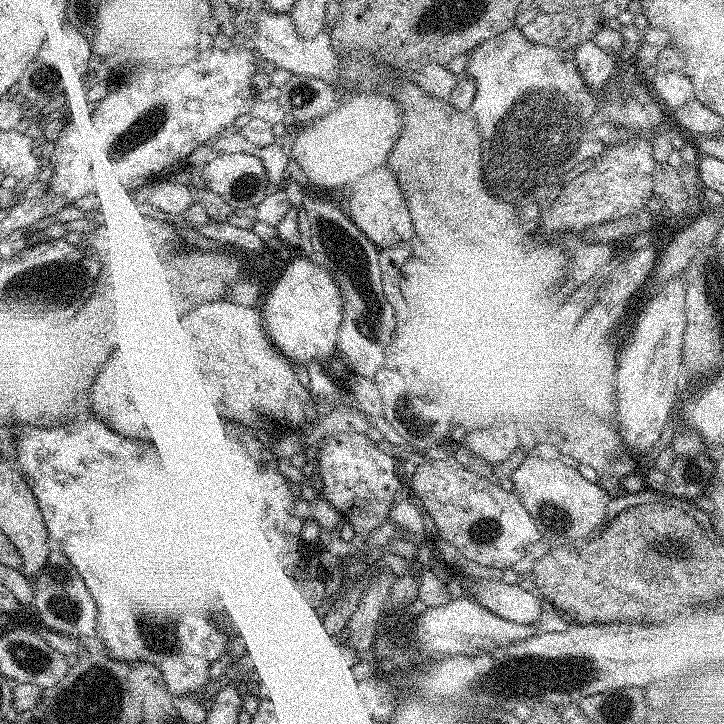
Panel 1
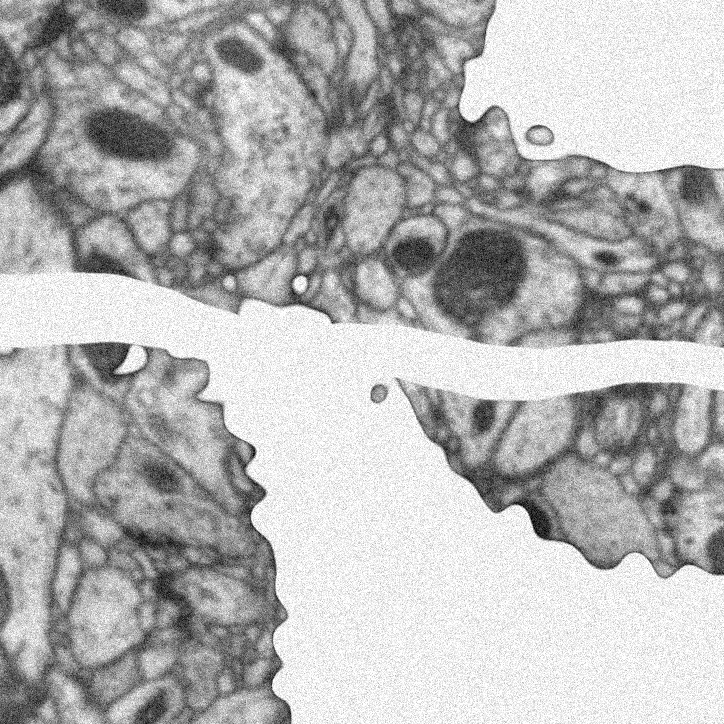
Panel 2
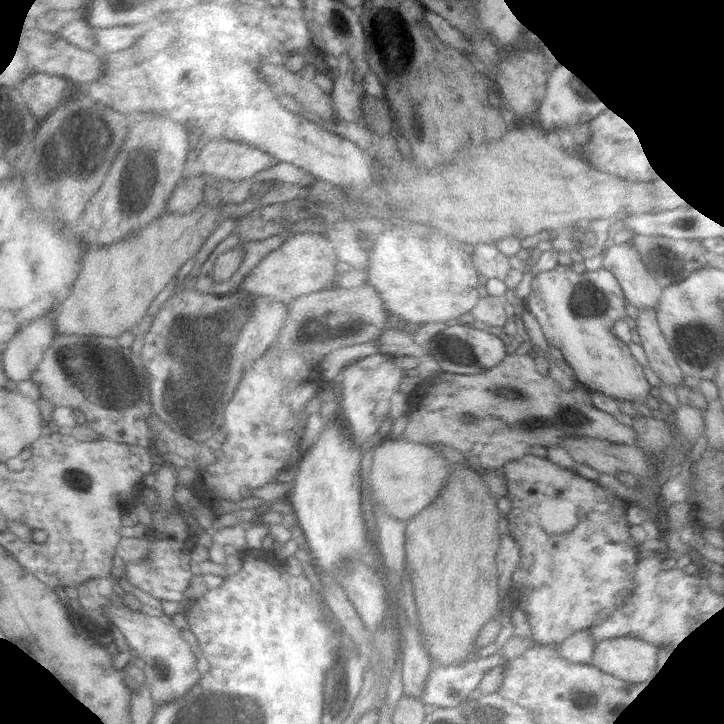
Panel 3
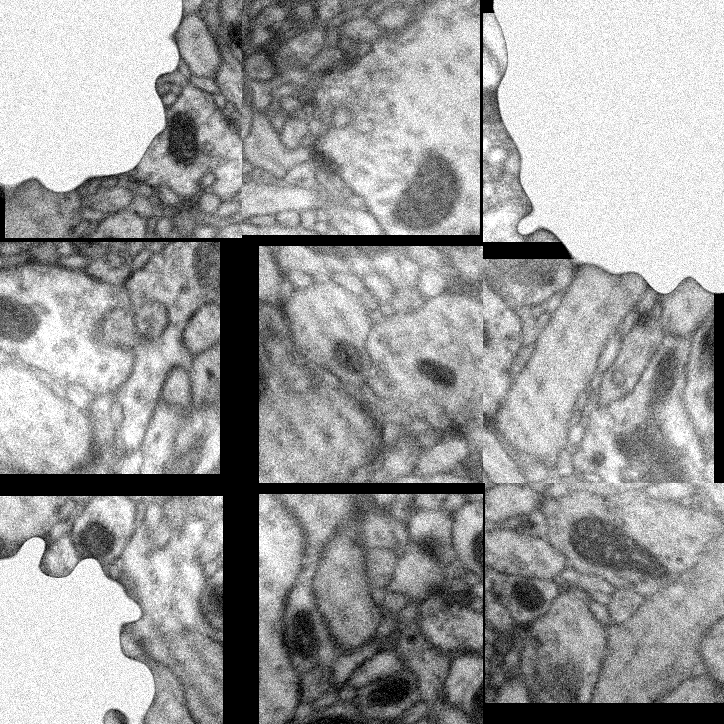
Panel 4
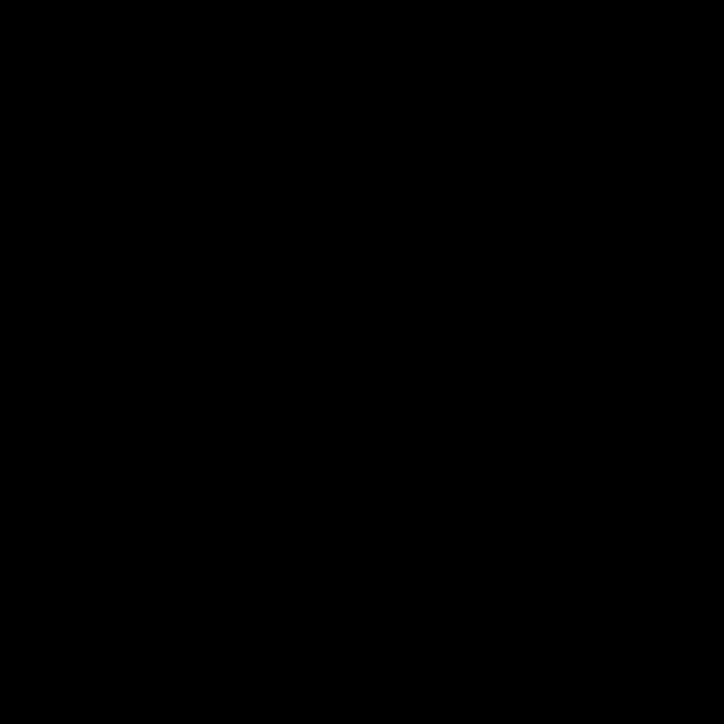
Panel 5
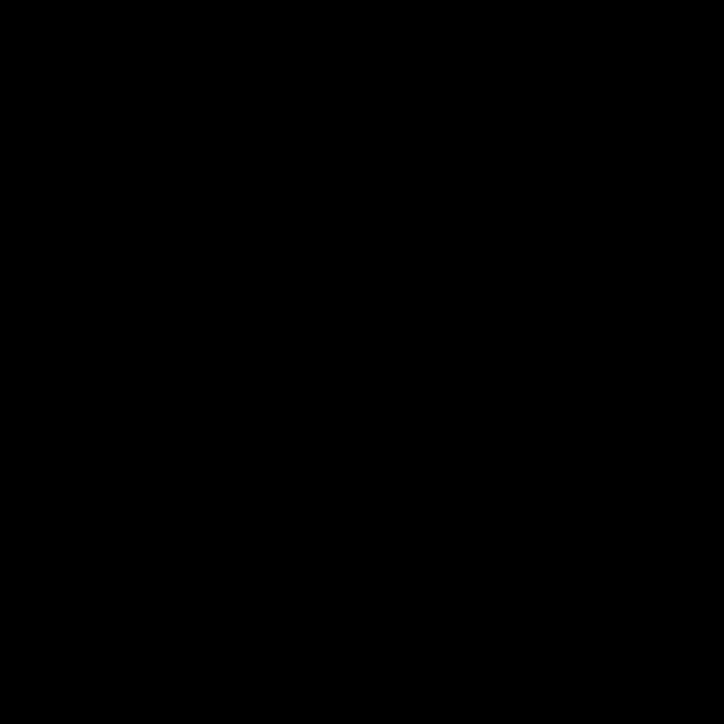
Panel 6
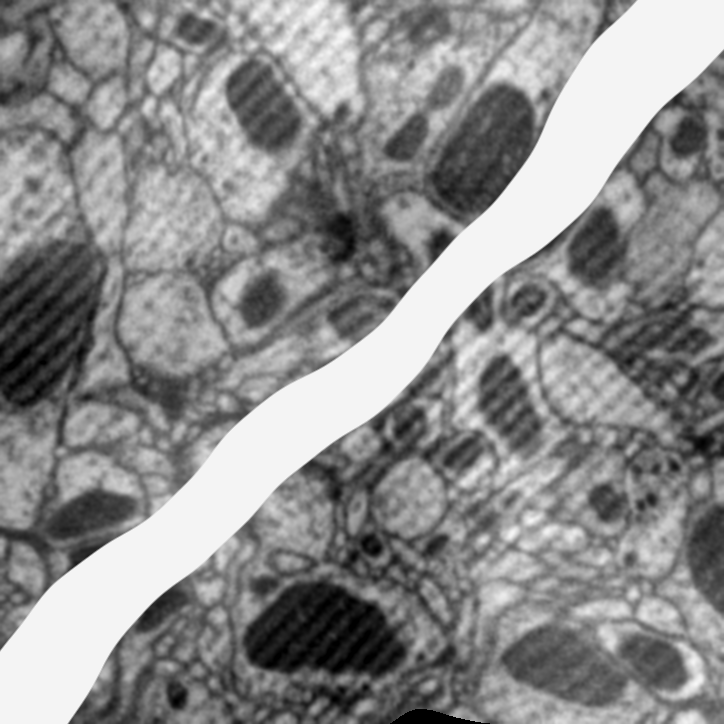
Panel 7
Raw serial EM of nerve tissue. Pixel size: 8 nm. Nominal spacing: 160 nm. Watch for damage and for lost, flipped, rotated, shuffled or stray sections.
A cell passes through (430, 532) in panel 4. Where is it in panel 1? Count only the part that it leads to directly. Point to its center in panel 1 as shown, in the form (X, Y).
(21, 588)

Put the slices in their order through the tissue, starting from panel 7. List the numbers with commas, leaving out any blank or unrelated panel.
7, 2, 3, 4, 1

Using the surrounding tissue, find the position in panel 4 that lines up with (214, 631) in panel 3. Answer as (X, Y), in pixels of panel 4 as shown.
(345, 156)

